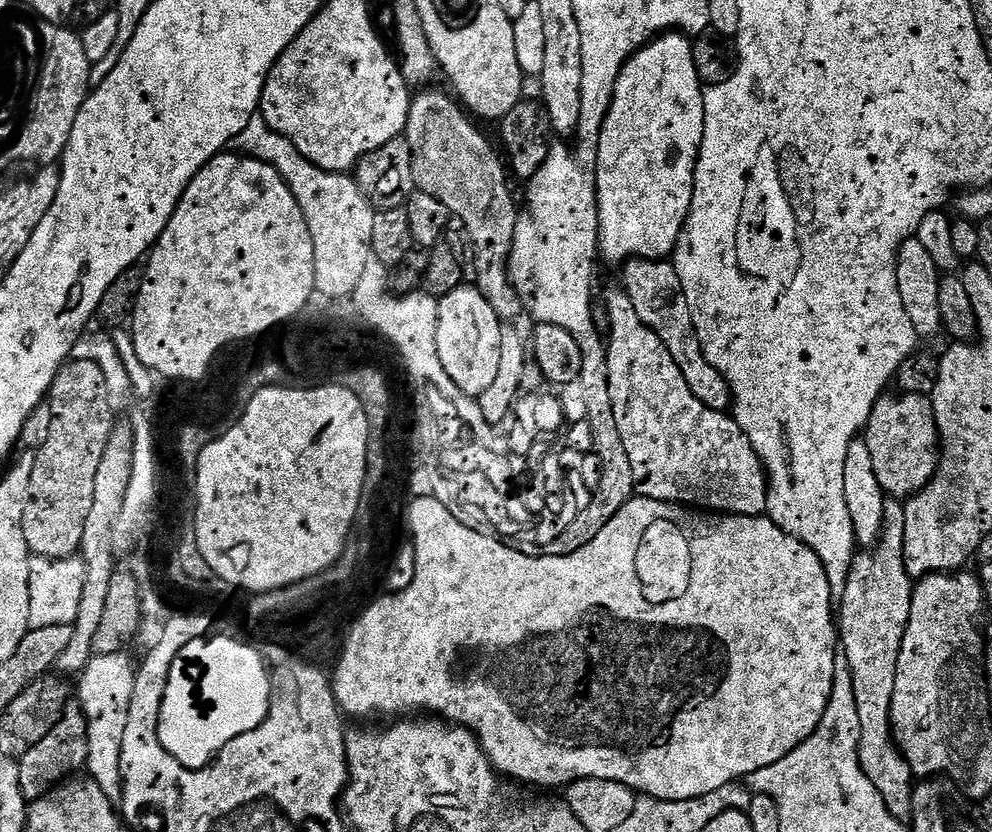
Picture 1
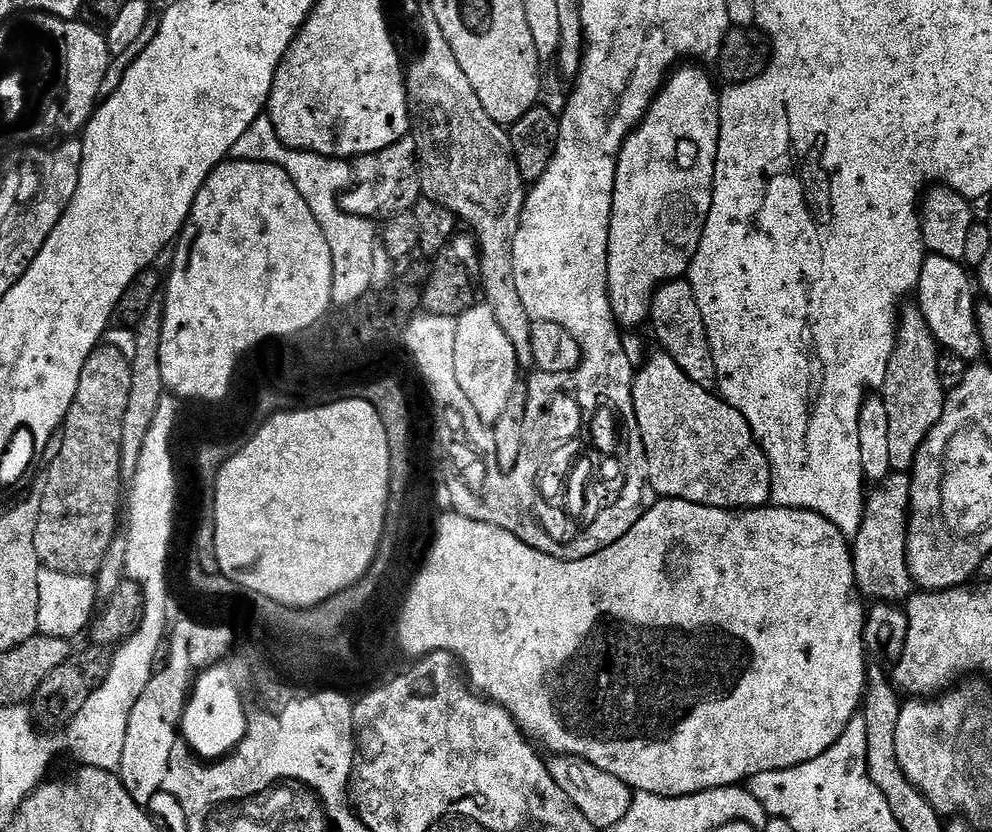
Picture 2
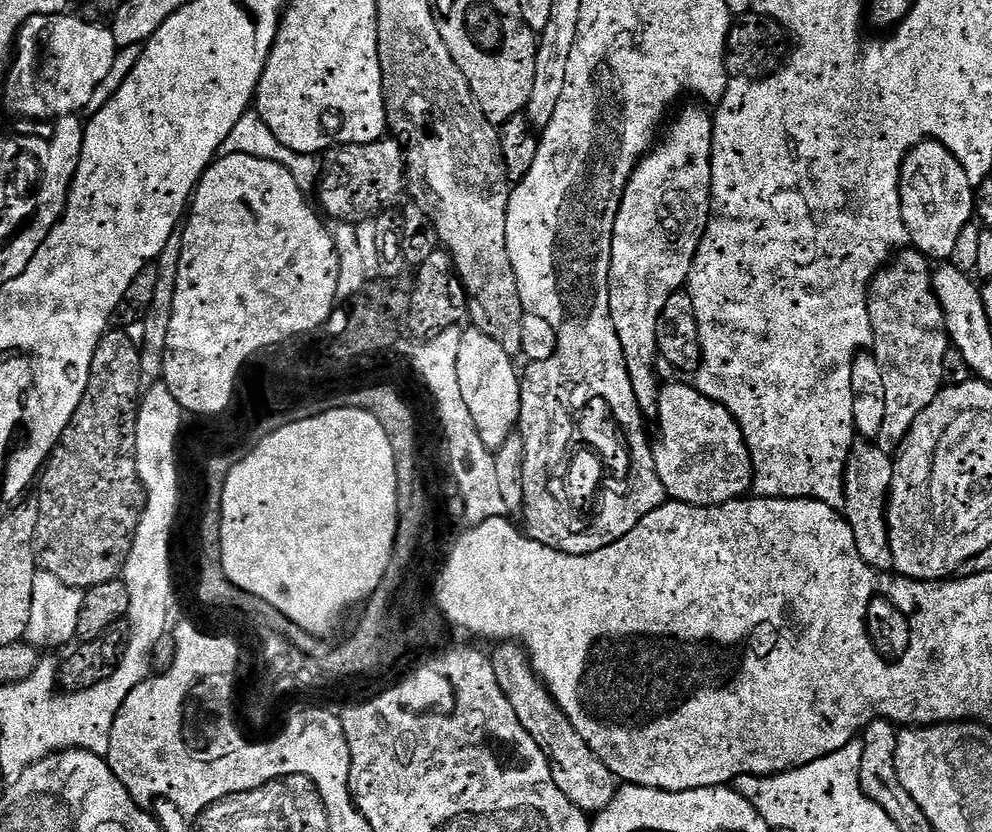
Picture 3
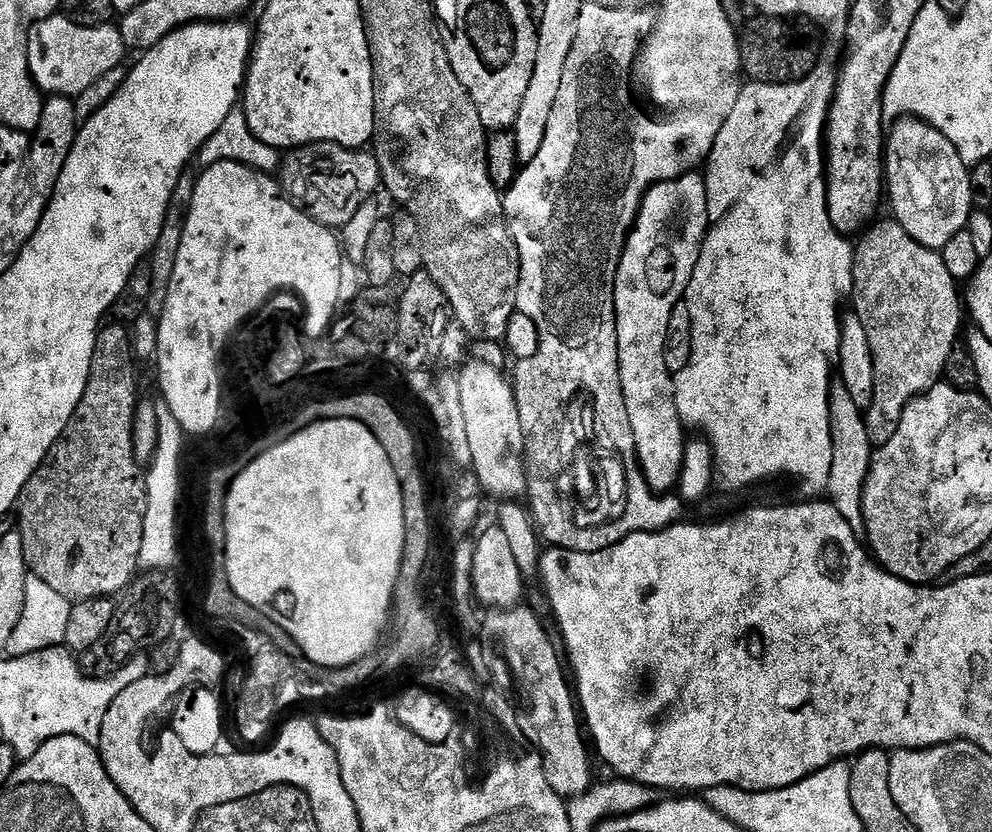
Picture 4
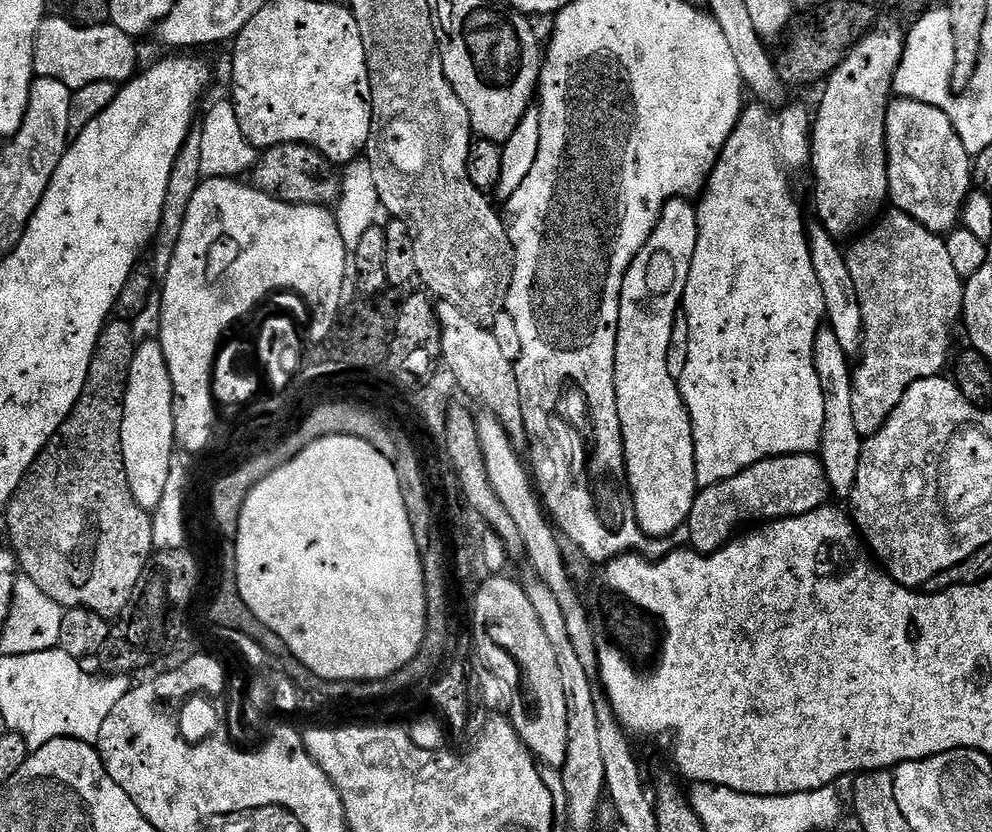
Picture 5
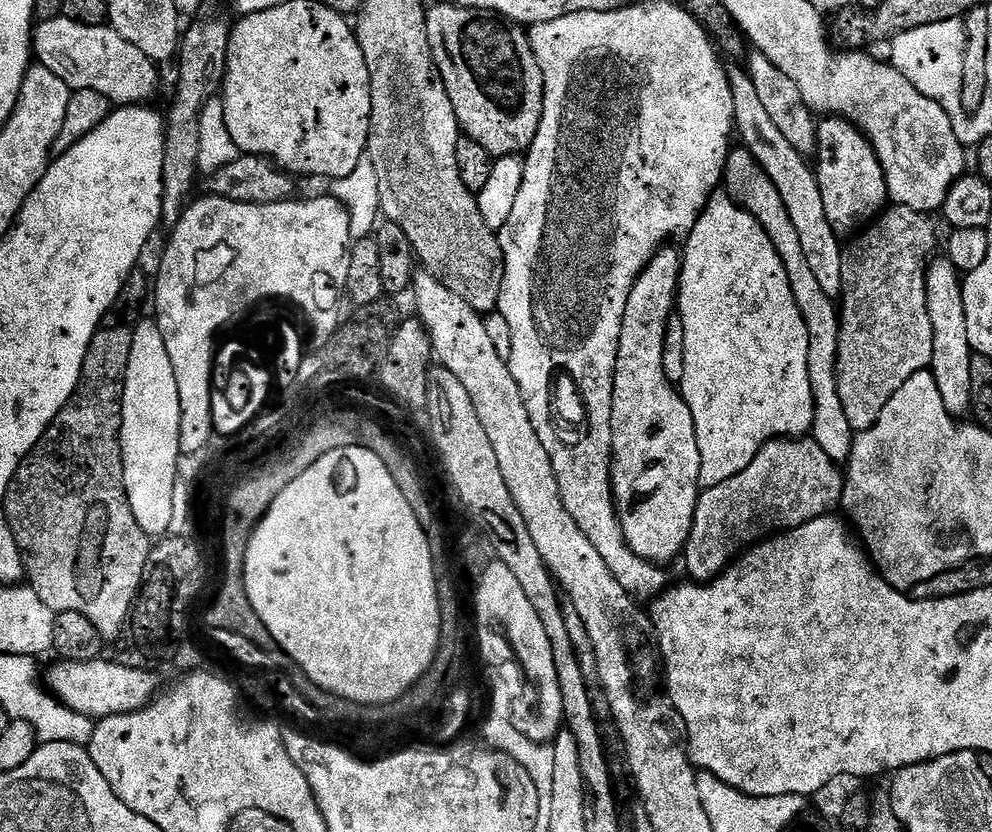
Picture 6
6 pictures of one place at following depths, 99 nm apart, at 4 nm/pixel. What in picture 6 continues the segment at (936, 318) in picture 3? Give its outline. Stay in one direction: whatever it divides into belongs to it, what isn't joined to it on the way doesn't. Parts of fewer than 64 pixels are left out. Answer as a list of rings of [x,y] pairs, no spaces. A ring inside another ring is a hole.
[[[892,206],[887,209],[875,222],[868,225],[847,245],[842,254],[842,282],[844,283],[844,295],[840,314],[840,337],[838,338],[838,366],[836,377],[838,378],[838,398],[842,398],[842,410],[846,410],[846,419],[850,422],[853,433],[865,432],[878,422],[878,414],[882,414],[882,406],[898,394],[898,386],[914,378],[914,374],[929,371],[934,358],[934,326],[930,326],[930,310],[926,302],[926,278],[928,277],[928,265],[933,259],[932,251],[936,248],[936,232],[925,213],[918,210],[910,210],[899,206]]]

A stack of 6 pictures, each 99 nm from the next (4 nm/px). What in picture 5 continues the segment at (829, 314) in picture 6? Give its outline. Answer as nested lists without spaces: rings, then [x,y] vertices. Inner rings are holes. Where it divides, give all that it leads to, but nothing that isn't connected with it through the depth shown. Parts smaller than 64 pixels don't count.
[[[827,326],[821,327],[816,334],[816,369],[818,370],[818,382],[822,382],[822,398],[826,398],[826,422],[824,433],[820,439],[819,455],[825,469],[833,470],[830,476],[831,483],[851,485],[853,473],[860,461],[862,437],[858,430],[854,430],[854,418],[852,417],[852,373],[849,355],[842,350],[834,330]]]

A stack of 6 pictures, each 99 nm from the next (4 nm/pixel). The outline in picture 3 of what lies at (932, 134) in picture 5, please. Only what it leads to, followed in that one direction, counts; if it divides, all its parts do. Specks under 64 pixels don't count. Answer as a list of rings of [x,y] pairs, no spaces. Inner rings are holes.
[[[924,140],[914,145],[900,166],[900,214],[904,229],[908,231],[911,247],[932,262],[951,261],[958,234],[962,234],[967,224],[973,223],[974,220],[976,197],[969,183],[964,183],[960,171],[961,167],[953,163],[948,150],[936,140]]]

